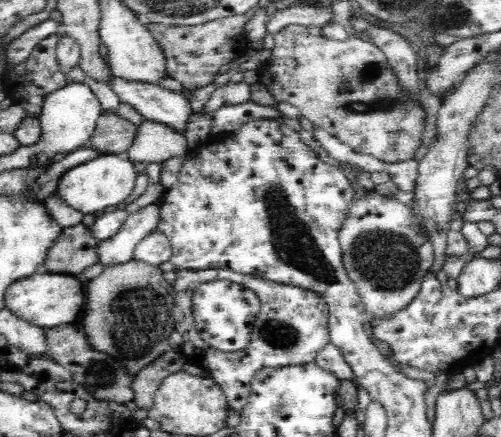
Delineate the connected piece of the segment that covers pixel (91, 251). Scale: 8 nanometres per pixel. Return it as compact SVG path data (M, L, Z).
M81 222L64 224L63 232L58 240L52 244L45 258L44 268L48 273L66 273L82 277L82 272L88 266L98 263L99 240L94 238L90 227Z

